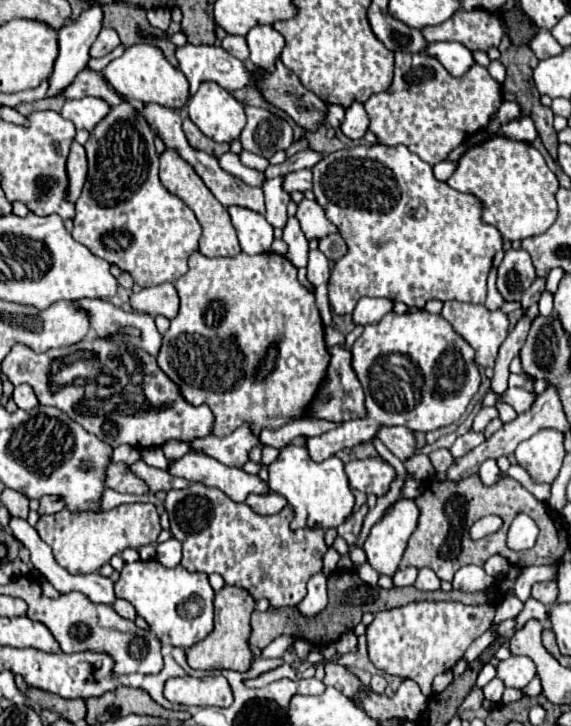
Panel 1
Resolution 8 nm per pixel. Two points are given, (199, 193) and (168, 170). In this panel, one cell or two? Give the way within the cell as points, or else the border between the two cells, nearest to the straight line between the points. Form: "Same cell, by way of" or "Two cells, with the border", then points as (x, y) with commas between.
Same cell, by way of (181, 183)

